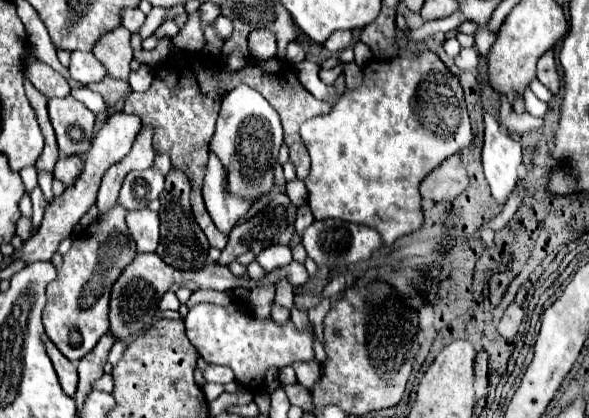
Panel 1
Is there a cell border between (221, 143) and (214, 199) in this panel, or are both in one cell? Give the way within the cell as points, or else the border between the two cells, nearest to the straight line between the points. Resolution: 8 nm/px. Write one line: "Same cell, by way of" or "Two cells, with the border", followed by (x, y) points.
Two cells, with the border (210, 153), (217, 155), (218, 161), (221, 161), (222, 169), (226, 172), (226, 193), (229, 193), (230, 197), (254, 202)

